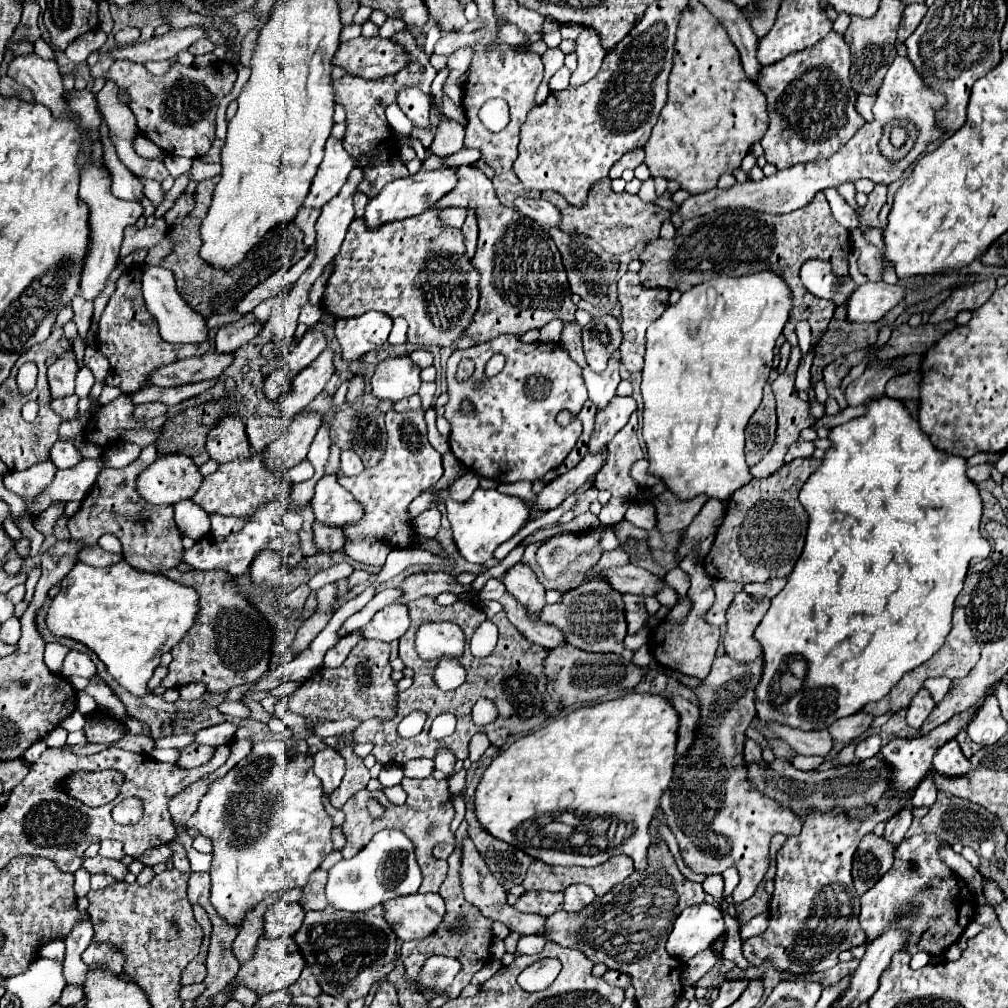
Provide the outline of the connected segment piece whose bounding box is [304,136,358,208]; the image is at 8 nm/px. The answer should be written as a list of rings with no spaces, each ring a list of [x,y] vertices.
[[[330,136],[326,142],[326,156],[318,166],[318,172],[314,176],[304,206],[322,208],[326,202],[330,202],[340,192],[340,188],[344,186],[348,174],[356,164],[358,160],[348,156],[348,152],[342,148],[342,142]]]

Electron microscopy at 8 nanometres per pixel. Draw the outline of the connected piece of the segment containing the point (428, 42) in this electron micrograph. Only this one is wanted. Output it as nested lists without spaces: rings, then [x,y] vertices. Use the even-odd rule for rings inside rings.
[[[438,24],[434,25],[427,33],[423,49],[429,57],[433,54],[434,46],[442,34]]]

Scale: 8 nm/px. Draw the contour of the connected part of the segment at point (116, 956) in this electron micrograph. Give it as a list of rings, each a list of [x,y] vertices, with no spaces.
[[[92,940],[92,944],[82,954],[82,960],[88,966],[102,964],[104,968],[110,968],[114,974],[124,974],[124,954],[118,948],[114,948],[110,942],[106,944]]]

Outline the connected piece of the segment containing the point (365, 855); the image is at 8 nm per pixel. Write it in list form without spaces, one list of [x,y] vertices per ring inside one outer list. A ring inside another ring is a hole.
[[[382,830],[354,858],[340,860],[336,866],[328,870],[326,898],[328,904],[338,910],[364,912],[378,904],[384,904],[386,900],[416,894],[420,884],[422,874],[418,862],[412,860],[410,840],[406,840],[404,832]]]

